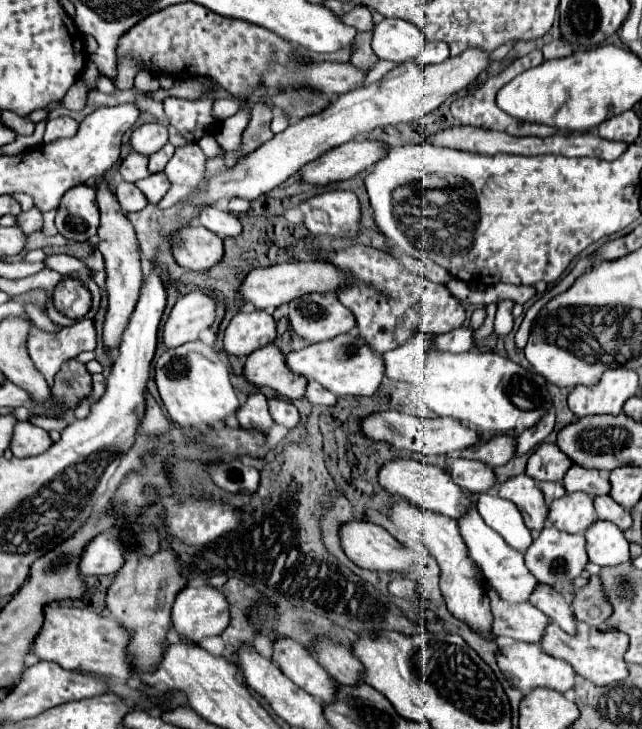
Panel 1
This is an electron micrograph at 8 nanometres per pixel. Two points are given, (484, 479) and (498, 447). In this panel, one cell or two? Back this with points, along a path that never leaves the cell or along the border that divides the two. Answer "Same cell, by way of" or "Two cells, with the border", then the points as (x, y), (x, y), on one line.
Two cells, with the border (457, 455), (461, 458), (476, 460), (479, 462), (483, 462), (483, 464), (488, 464), (489, 466), (494, 467)

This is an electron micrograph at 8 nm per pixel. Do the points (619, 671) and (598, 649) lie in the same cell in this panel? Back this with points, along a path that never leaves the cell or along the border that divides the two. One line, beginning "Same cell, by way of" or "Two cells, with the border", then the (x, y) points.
Same cell, by way of (603, 665)

